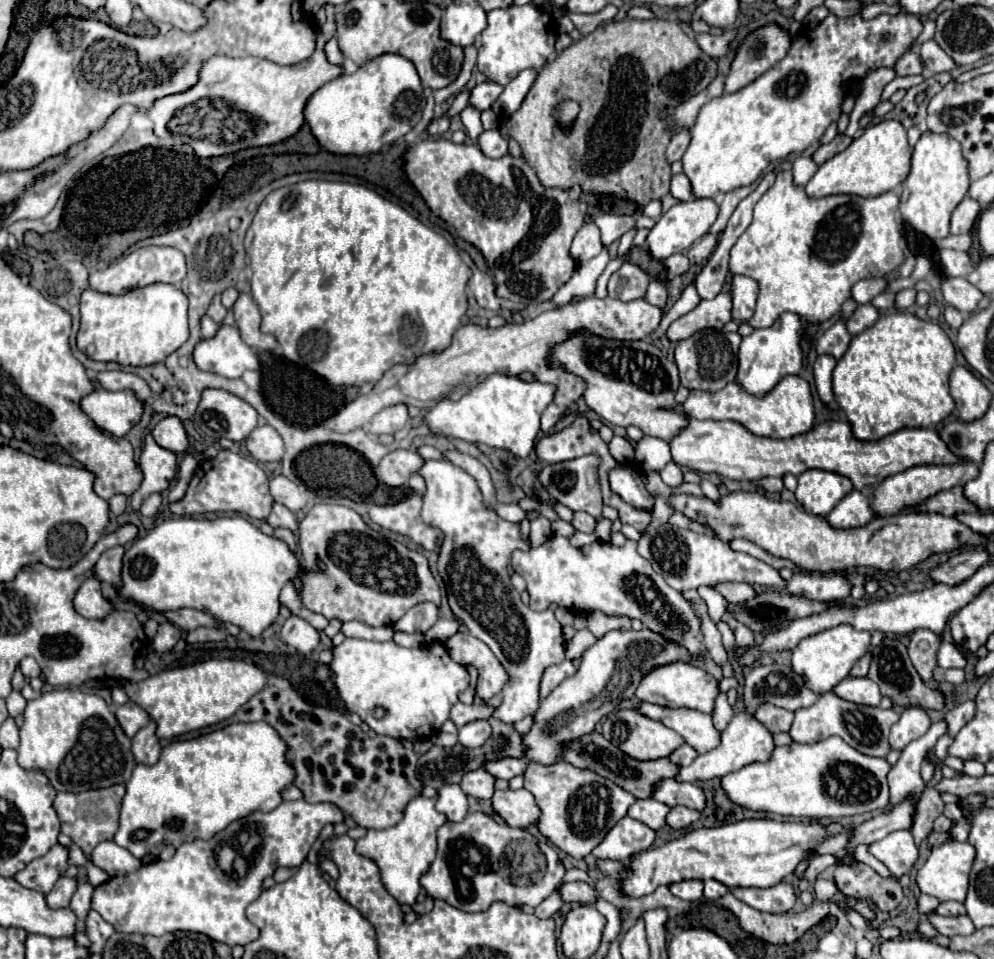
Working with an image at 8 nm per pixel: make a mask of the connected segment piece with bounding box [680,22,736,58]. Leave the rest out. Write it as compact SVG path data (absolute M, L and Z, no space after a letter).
M680 22L682 30L712 58L720 58L726 54L728 50L728 42L736 36L736 30L724 32L724 34L698 34L692 30L692 26L688 22Z

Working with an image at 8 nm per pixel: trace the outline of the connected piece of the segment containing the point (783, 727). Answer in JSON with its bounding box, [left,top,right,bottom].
[756,704,794,736]

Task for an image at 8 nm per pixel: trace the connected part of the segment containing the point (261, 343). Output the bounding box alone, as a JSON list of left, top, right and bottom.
[234,294,276,352]

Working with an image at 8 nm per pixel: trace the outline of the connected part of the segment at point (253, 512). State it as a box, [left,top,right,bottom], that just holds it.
[170,450,274,520]

